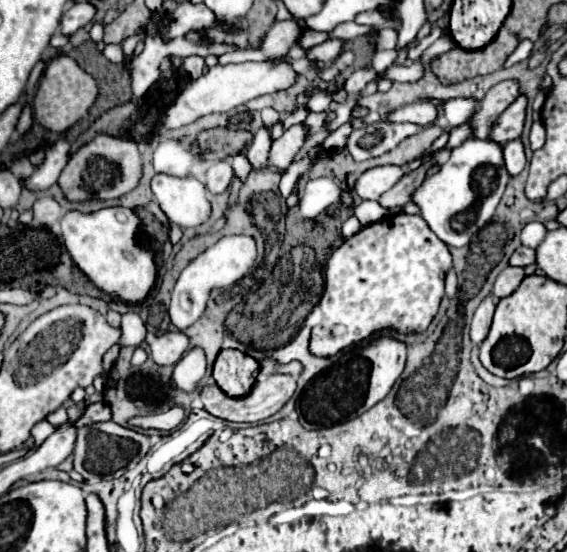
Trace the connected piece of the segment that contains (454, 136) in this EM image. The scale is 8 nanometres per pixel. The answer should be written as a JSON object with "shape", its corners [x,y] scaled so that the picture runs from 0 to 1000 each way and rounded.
{"shape":[[[818,223],[818,226],[804,230],[804,234],[794,241],[794,252],[790,252],[787,266],[801,270],[801,266],[808,266],[811,259],[818,259],[818,255],[825,255],[825,252],[832,252],[832,230],[829,230],[825,223]]]}

